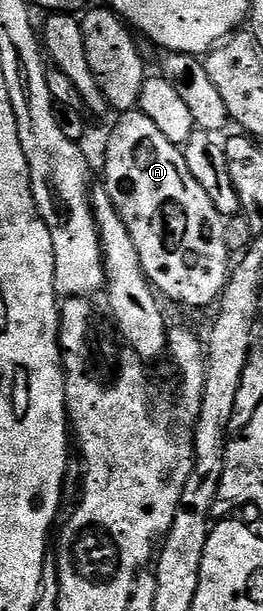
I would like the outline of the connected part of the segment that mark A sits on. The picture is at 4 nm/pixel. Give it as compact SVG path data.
M125 111L118 117L121 118L114 123L113 130L109 133L109 142L105 145L103 187L111 195L111 203L115 203L131 239L135 239L135 251L139 251L141 269L149 276L149 284L153 286L154 290L162 298L170 297L171 300L178 301L179 304L186 305L189 309L205 309L212 301L214 304L220 298L225 284L229 282L231 260L229 261L229 241L225 238L226 218L222 217L219 211L215 211L215 203L211 203L211 199L207 199L207 191L203 191L203 187L199 187L199 183L195 183L195 175L191 175L191 167L187 167L184 152L178 146L173 145L171 139L167 139L167 135L163 135L163 131L159 131L159 127L155 127L155 123L151 123L151 119L147 119L147 115L143 115L139 111Z

